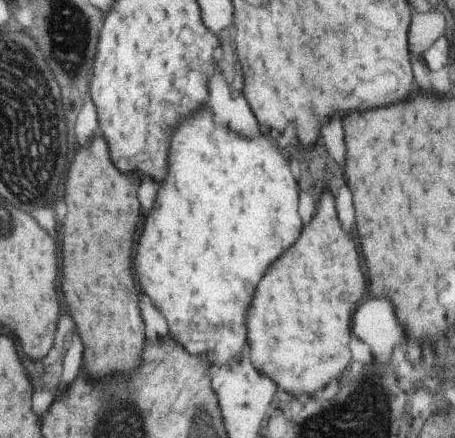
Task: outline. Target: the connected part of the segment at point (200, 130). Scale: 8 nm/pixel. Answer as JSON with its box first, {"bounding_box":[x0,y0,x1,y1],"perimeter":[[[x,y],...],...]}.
{"bounding_box":[137,110,301,368],"perimeter":[[[201,110],[199,114],[195,114],[191,120],[185,120],[185,124],[181,124],[177,128],[177,136],[173,136],[173,152],[169,152],[169,176],[165,178],[165,182],[159,188],[157,194],[157,202],[145,222],[145,232],[141,236],[141,248],[137,248],[137,278],[141,280],[141,288],[143,292],[149,296],[151,304],[163,314],[163,318],[167,320],[169,326],[169,334],[173,336],[173,340],[177,340],[183,348],[189,348],[189,354],[209,354],[213,352],[213,356],[207,356],[209,362],[213,362],[213,368],[225,367],[233,360],[239,360],[243,354],[243,346],[247,344],[247,310],[251,306],[255,288],[259,284],[259,280],[265,276],[265,272],[269,270],[269,266],[285,252],[293,246],[293,242],[297,242],[299,234],[301,234],[301,217],[297,210],[297,182],[291,174],[291,168],[287,166],[283,154],[265,138],[259,136],[253,142],[247,142],[243,138],[239,138],[237,134],[233,134],[231,130],[225,128],[217,128],[213,124],[213,116],[209,110]]]}

